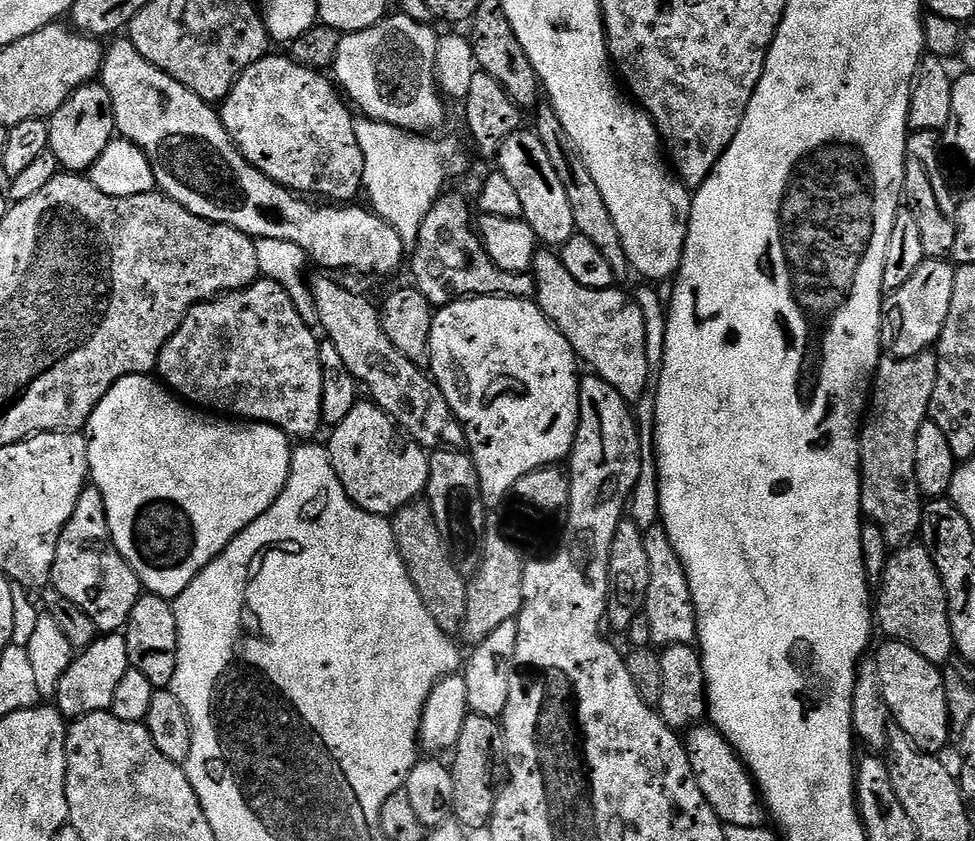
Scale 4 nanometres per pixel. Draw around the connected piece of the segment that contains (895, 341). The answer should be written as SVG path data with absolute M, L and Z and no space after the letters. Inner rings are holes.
M926 258L898 290L885 295L880 311L880 347L891 359L909 360L929 351L938 342L942 326L946 326L946 314L950 314L955 273L956 268L947 259Z

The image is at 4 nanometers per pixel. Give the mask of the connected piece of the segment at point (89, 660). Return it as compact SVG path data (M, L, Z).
M100 634L90 647L83 649L62 674L54 697L55 707L69 721L79 720L95 712L109 711L114 702L114 689L122 674L130 667L126 654L126 642L120 634Z

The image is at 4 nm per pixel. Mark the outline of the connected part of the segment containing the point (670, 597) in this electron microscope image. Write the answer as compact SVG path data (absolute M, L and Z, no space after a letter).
M657 526L644 532L646 542L646 558L650 558L650 590L646 594L643 612L650 618L650 634L652 644L661 649L675 644L695 645L696 634L696 607L690 594L688 579L684 573L682 562L670 546L670 538L662 526Z

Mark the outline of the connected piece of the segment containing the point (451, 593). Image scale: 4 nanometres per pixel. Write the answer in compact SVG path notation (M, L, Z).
M417 498L398 509L396 515L391 517L391 522L400 557L418 590L418 598L422 598L426 610L430 610L430 618L434 618L434 622L438 622L444 632L459 633L466 618L469 581L466 576L464 580L463 574L452 565L452 560L448 557L449 545L438 530L434 510L428 505L427 499Z

